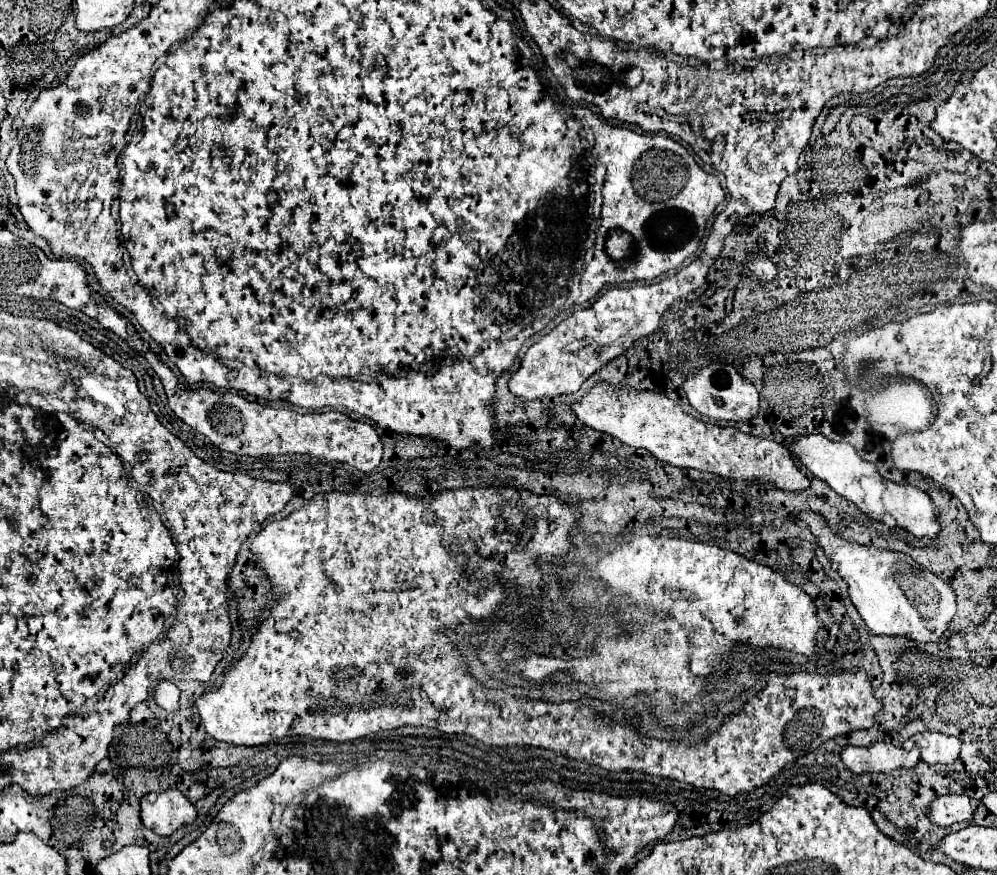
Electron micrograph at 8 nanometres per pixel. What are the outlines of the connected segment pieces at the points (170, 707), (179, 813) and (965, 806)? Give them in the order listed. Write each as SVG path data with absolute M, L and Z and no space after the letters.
M162 681L154 689L154 701L156 701L156 705L160 709L168 711L168 713L178 713L178 697L180 697L180 691L170 681Z
M168 789L162 793L148 793L140 799L140 817L146 829L152 829L156 835L172 835L180 825L192 823L196 819L196 807L178 791Z
M942 795L928 805L928 819L940 827L972 819L972 805L966 795Z

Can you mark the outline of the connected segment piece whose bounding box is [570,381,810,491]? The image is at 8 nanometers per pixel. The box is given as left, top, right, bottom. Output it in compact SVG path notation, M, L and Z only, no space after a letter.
M600 381L590 387L580 401L572 403L570 409L584 425L608 433L626 445L648 449L656 459L676 467L708 471L732 479L760 479L790 491L802 491L810 485L808 477L796 469L784 445L742 433L736 427L718 427L694 419L660 391L638 391L626 385Z

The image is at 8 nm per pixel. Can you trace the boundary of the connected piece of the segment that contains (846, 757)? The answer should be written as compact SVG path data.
M874 743L870 747L846 745L840 753L842 763L856 775L862 773L886 773L898 767L912 769L920 761L920 749L904 751L890 743Z

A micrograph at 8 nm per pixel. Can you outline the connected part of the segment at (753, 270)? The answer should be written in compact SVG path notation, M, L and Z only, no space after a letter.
M752 255L752 261L746 263L744 269L746 269L746 275L754 275L762 283L768 283L768 281L772 281L778 275L776 273L776 265L770 259L756 257L756 255Z

